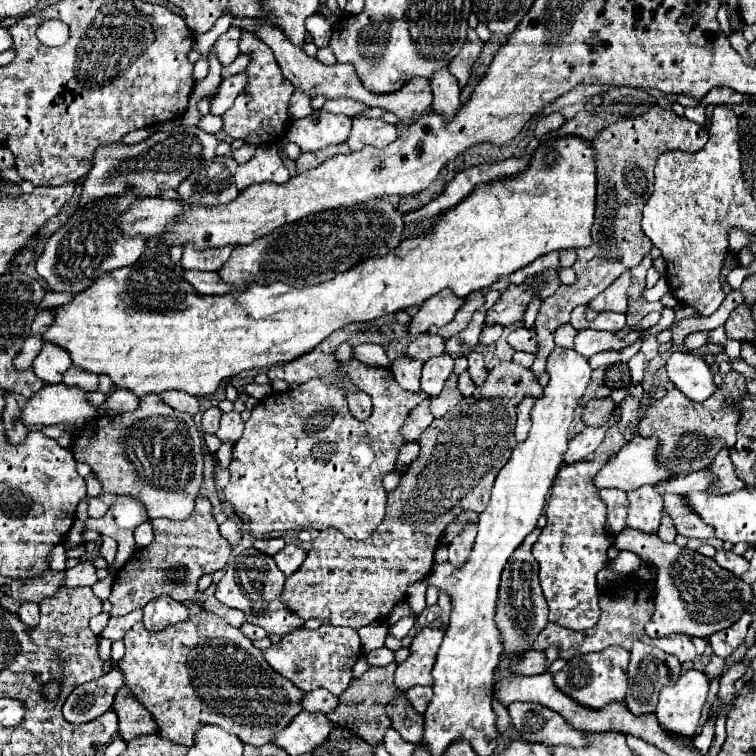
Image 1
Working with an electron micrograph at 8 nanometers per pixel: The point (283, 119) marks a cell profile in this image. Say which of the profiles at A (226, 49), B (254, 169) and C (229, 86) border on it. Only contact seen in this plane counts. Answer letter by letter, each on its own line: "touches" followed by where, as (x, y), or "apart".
A: touches (238, 42)
B: touches (266, 143)
C: touches (240, 93)

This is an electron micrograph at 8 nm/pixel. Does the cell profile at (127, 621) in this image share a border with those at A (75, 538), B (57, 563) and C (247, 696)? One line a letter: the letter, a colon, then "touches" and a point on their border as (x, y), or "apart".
A: apart
B: apart
C: touches (130, 628)

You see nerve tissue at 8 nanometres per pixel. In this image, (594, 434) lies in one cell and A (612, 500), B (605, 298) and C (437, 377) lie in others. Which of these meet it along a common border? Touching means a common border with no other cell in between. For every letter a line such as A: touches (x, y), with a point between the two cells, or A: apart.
A: apart
B: apart
C: apart

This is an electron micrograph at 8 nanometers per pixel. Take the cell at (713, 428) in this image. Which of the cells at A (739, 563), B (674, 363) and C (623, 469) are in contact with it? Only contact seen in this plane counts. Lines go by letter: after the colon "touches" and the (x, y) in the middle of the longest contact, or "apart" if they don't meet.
A: apart
B: touches (691, 398)
C: touches (658, 451)

